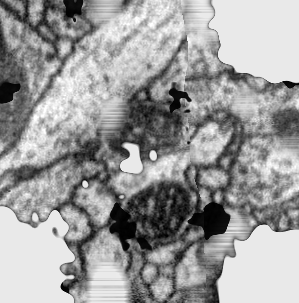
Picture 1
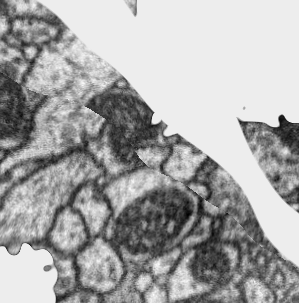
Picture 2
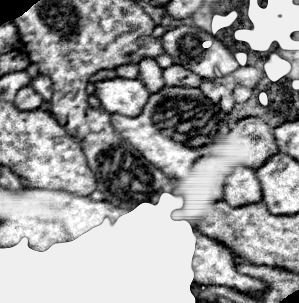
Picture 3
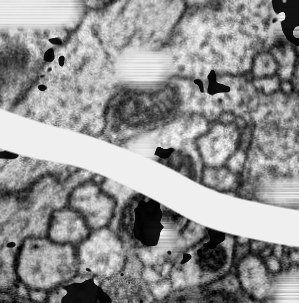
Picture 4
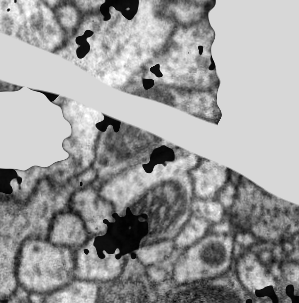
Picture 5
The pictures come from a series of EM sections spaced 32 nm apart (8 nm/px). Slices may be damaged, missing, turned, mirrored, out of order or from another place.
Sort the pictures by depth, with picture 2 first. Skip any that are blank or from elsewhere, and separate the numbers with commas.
2, 1, 3, 4, 5

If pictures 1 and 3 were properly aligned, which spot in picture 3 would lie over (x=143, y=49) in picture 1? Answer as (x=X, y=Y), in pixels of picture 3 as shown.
(x=55, y=218)

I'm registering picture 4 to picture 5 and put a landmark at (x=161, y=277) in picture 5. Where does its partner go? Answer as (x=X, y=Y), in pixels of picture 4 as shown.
(x=160, y=279)

